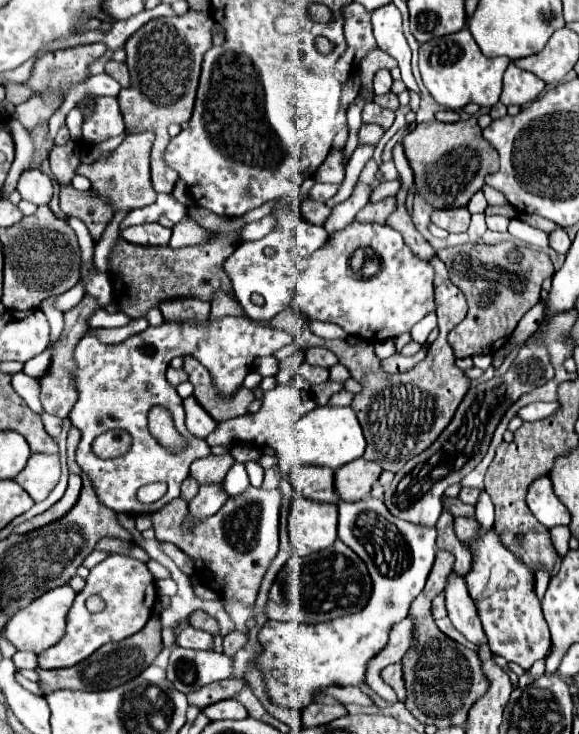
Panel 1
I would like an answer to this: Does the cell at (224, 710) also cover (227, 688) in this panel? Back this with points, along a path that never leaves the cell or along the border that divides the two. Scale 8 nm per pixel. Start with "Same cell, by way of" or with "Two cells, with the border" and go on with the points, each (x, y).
Two cells, with the border (202, 710), (205, 707), (208, 707), (209, 705), (224, 701), (225, 699), (234, 698)

